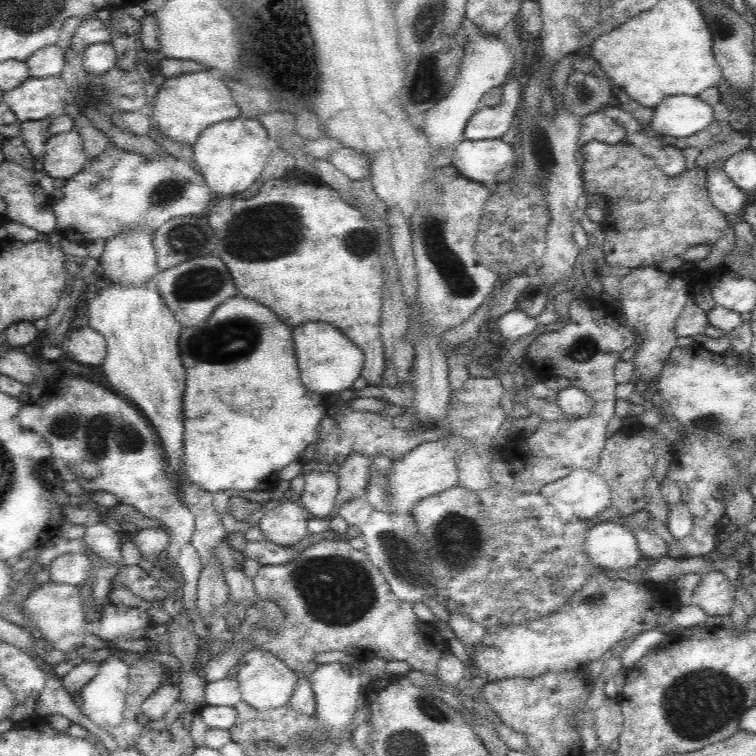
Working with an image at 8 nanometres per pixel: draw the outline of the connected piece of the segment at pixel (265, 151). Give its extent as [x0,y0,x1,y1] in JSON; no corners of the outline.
[192,115,272,196]

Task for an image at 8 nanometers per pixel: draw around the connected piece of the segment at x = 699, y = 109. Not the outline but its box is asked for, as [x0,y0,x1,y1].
[648,95,714,138]

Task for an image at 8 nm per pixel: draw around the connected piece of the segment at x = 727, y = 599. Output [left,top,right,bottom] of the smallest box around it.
[692,572,736,616]

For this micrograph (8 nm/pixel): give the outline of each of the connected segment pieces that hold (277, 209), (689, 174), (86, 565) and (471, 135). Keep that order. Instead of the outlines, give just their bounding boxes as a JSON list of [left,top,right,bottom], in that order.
[[208,176,387,385],[580,140,731,272],[49,553,93,587],[463,80,522,139]]

